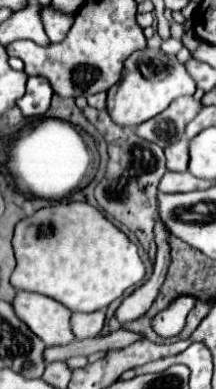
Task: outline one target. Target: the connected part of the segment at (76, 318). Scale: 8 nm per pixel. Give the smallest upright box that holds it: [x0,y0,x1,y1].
[70,311,104,339]

